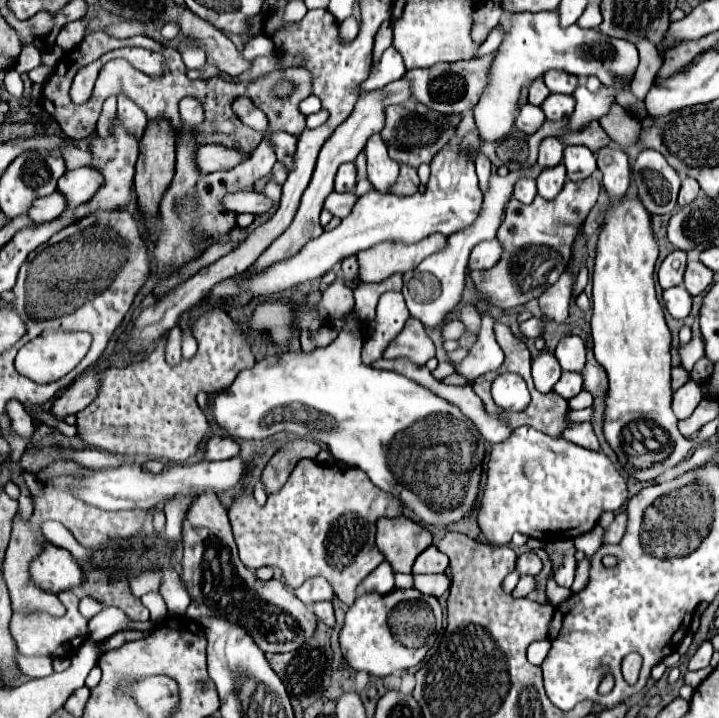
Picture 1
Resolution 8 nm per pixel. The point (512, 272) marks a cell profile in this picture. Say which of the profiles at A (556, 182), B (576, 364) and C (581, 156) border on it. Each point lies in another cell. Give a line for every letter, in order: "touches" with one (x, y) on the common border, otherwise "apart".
A: touches (555, 196)
B: apart
C: touches (578, 179)

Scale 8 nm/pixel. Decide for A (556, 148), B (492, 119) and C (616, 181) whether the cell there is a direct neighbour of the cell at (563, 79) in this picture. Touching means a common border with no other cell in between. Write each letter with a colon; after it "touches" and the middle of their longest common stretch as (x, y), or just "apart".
A: apart
B: touches (563, 71)
C: apart

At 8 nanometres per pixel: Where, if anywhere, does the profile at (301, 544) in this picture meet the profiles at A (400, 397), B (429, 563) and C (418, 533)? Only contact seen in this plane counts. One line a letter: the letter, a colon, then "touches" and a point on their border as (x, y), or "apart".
A: touches (376, 485)
B: apart
C: touches (376, 531)

